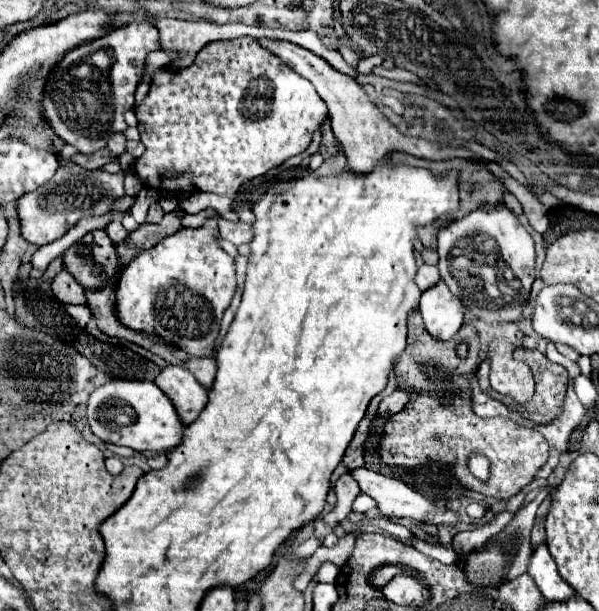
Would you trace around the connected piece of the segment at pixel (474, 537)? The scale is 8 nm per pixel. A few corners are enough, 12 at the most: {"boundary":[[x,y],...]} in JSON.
{"boundary":[[503,511],[491,525],[461,531],[453,537],[453,551],[469,557],[489,537],[513,519]]}

